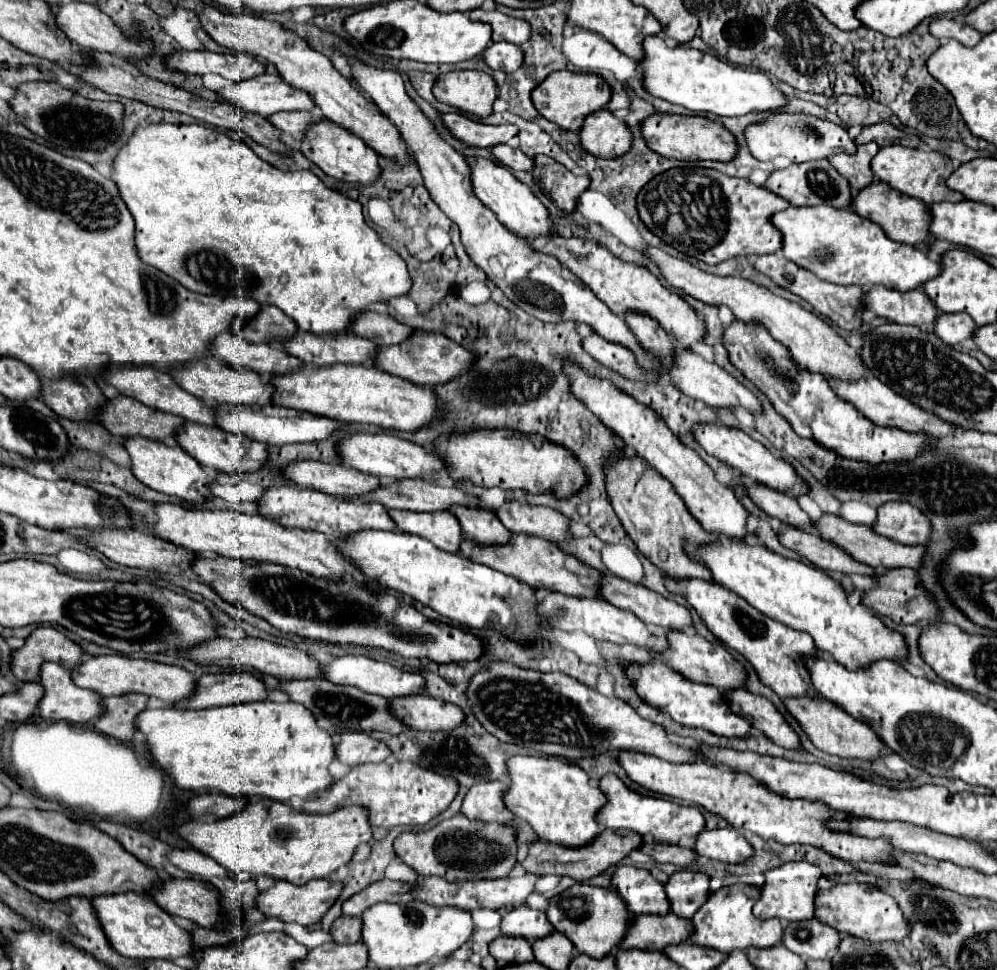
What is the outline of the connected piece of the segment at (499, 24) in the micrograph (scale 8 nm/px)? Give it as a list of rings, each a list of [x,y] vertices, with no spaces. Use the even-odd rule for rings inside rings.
[[[475,8],[467,14],[471,20],[477,20],[477,22],[485,22],[493,28],[493,42],[499,42],[499,40],[505,40],[505,42],[511,42],[511,44],[525,44],[531,36],[531,28],[525,20],[519,20],[519,18],[511,18],[507,14],[501,14],[497,10],[481,10],[481,8]]]

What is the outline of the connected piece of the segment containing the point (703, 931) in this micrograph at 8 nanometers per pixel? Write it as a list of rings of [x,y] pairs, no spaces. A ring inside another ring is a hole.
[[[731,884],[717,892],[711,892],[707,902],[695,912],[691,922],[695,924],[695,934],[691,934],[691,944],[709,946],[719,952],[729,954],[731,950],[747,950],[749,946],[769,948],[781,940],[783,926],[781,920],[759,920],[753,916],[751,908],[759,900],[759,888],[751,884]]]

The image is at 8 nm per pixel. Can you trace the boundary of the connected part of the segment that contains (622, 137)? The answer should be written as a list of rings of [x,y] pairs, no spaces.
[[[603,108],[583,120],[579,142],[589,154],[599,158],[615,158],[631,148],[631,132],[623,120],[613,118],[611,112]]]

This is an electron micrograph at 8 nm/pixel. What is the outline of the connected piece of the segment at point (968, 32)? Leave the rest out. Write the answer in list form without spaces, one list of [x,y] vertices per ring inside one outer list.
[[[933,18],[929,22],[929,32],[931,32],[931,36],[935,36],[939,40],[955,38],[957,42],[961,42],[965,46],[973,46],[981,40],[981,34],[977,30],[969,28],[963,22],[957,22],[953,18]]]

